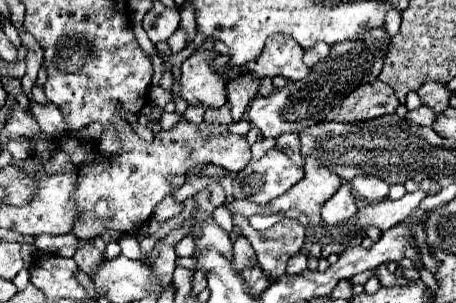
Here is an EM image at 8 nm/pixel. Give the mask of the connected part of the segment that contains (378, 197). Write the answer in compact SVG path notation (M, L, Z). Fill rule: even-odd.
M354 177L350 185L356 197L368 201L382 201L388 197L388 183L382 177Z

